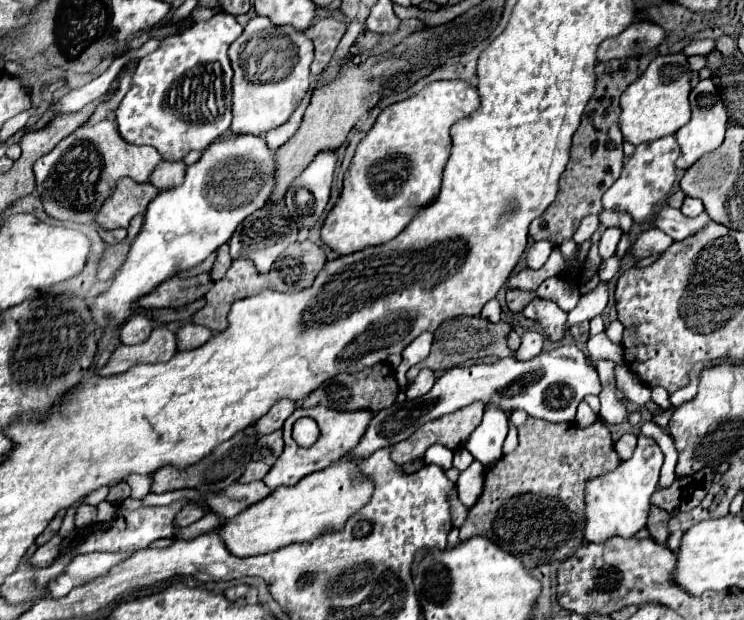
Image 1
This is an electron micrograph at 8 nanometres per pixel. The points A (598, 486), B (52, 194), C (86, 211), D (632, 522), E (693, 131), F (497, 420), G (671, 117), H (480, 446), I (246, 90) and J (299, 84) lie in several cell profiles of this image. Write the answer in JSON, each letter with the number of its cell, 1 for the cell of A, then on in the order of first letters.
{"A":1,"B":2,"C":2,"D":1,"E":3,"F":4,"G":5,"H":4,"I":6,"J":6}

